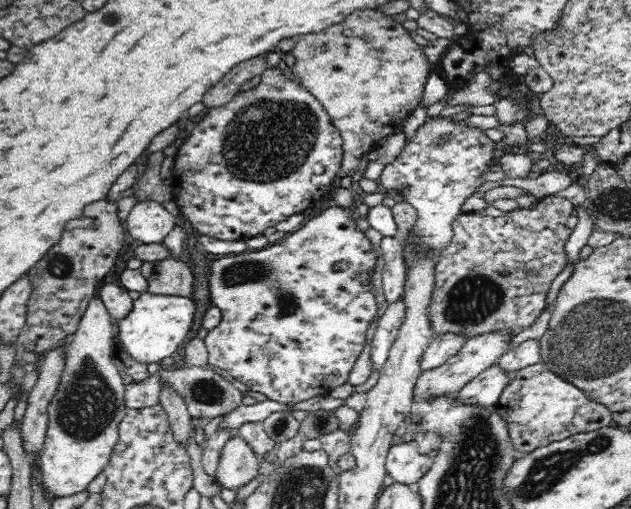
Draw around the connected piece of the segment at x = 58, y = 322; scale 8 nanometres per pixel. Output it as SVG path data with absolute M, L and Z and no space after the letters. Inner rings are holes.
M106 199L89 203L82 215L71 219L60 242L53 245L27 275L33 288L18 344L35 353L46 352L78 329L88 302L97 295L97 287L114 267L126 241L123 224L118 218L116 202Z

